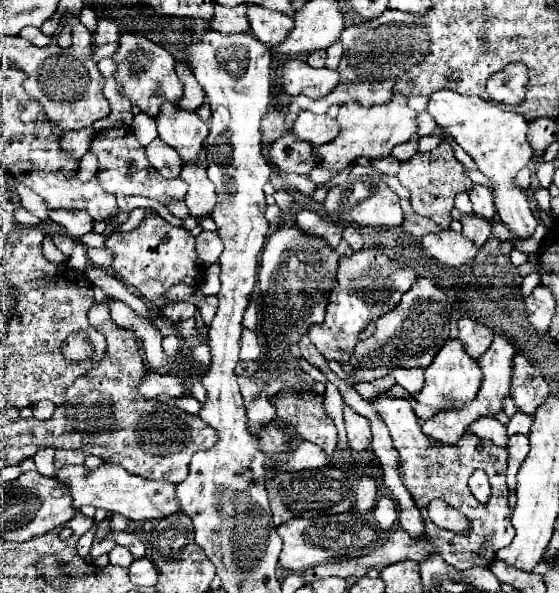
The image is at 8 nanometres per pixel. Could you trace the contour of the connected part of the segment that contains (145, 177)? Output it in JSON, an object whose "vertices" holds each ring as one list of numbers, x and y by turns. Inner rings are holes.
{"vertices":[[128,127,126,129,110,129,110,131,96,133,96,137,90,143,90,151,94,151,98,155,96,179,98,179,100,187,110,191,110,193,150,197,150,199,156,199,162,205,168,205,172,199,182,201,186,197,186,193,188,193,188,185,180,177,164,181,154,171,154,167,146,159,144,145,140,145,136,135]]}

